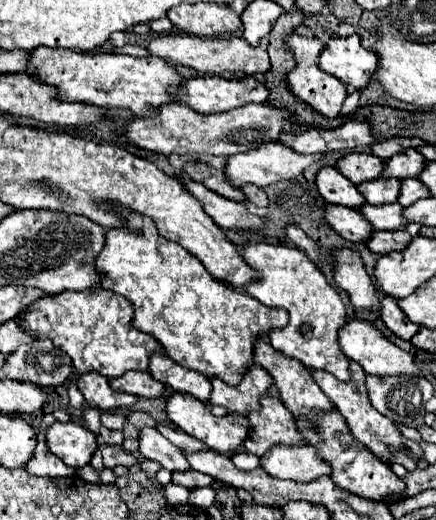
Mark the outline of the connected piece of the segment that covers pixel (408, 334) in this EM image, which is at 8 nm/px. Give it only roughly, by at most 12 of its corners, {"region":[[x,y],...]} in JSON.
{"region":[[397,297],[381,299],[381,319],[409,341],[419,325],[411,323]]}

